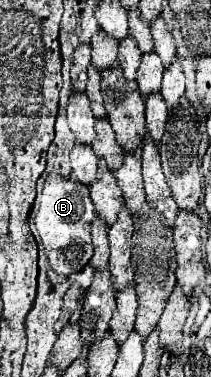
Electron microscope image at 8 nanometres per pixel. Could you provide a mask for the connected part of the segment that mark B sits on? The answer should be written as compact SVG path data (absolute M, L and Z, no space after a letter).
M49 174L43 186L39 212L35 216L35 226L49 256L49 264L57 274L71 276L83 270L93 254L91 246L91 222L95 220L95 208L89 198L89 186L79 186L79 182Z

